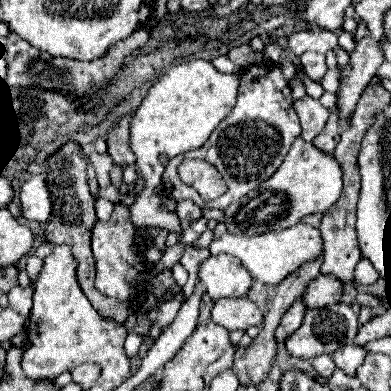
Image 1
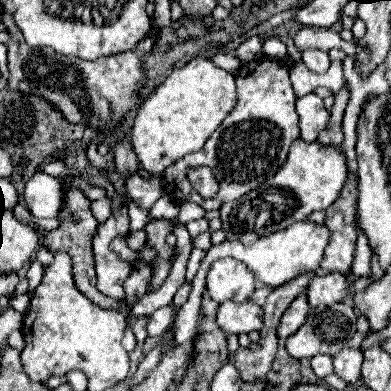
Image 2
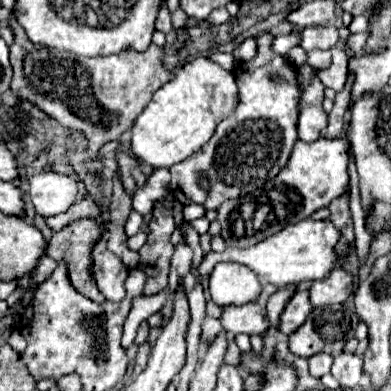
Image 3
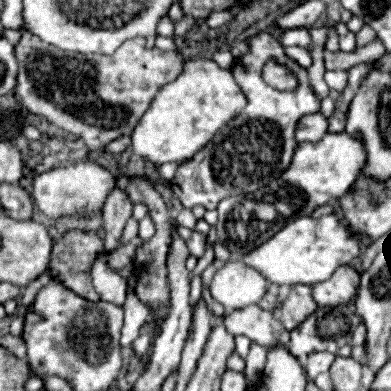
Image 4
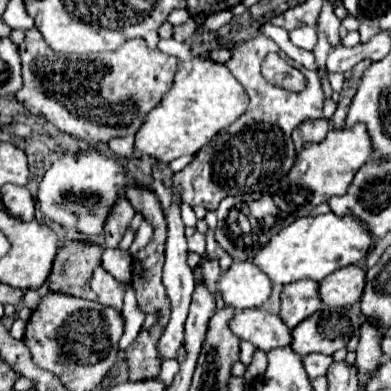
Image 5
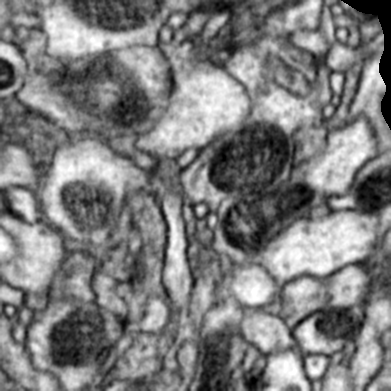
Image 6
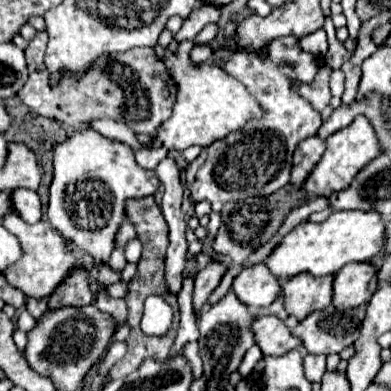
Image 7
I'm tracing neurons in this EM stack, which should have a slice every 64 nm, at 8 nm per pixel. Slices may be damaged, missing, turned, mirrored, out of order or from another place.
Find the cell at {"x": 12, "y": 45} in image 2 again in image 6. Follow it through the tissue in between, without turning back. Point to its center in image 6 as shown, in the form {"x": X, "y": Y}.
{"x": 123, "y": 92}

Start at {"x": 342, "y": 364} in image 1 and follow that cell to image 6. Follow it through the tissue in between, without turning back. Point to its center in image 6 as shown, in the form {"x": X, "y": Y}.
{"x": 338, "y": 386}

